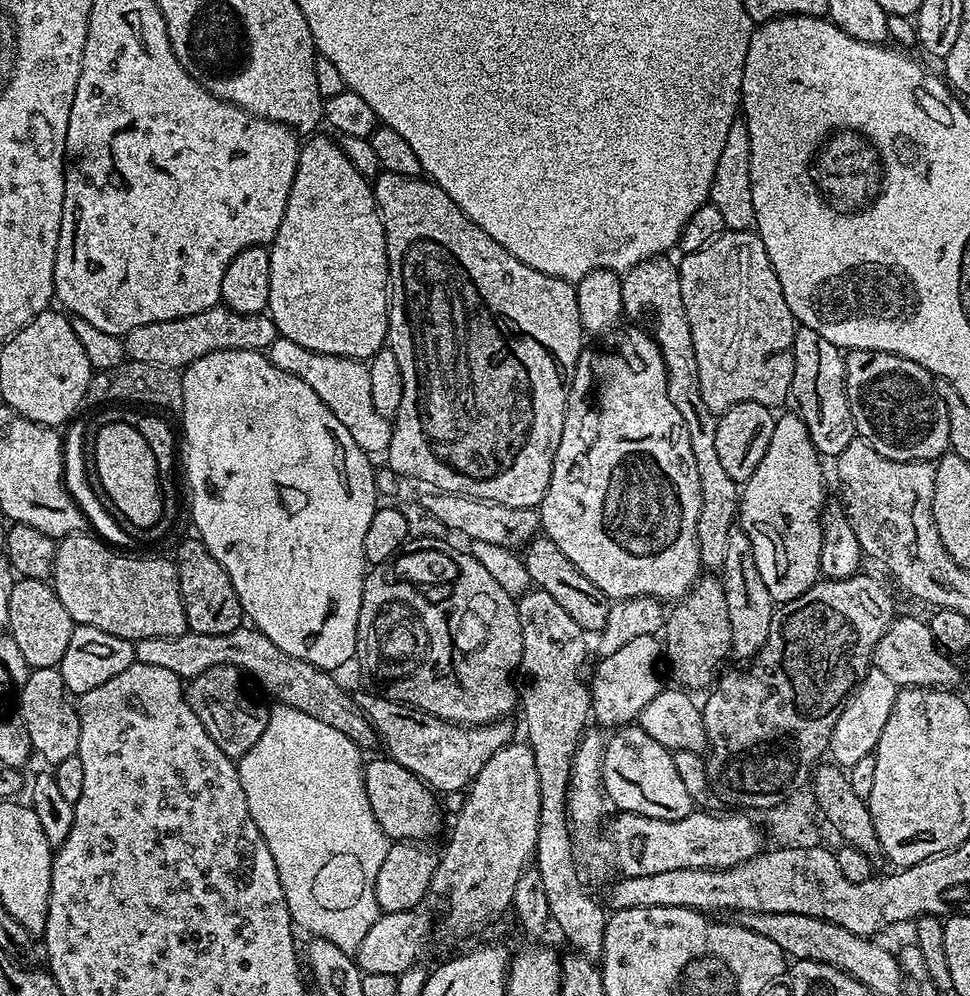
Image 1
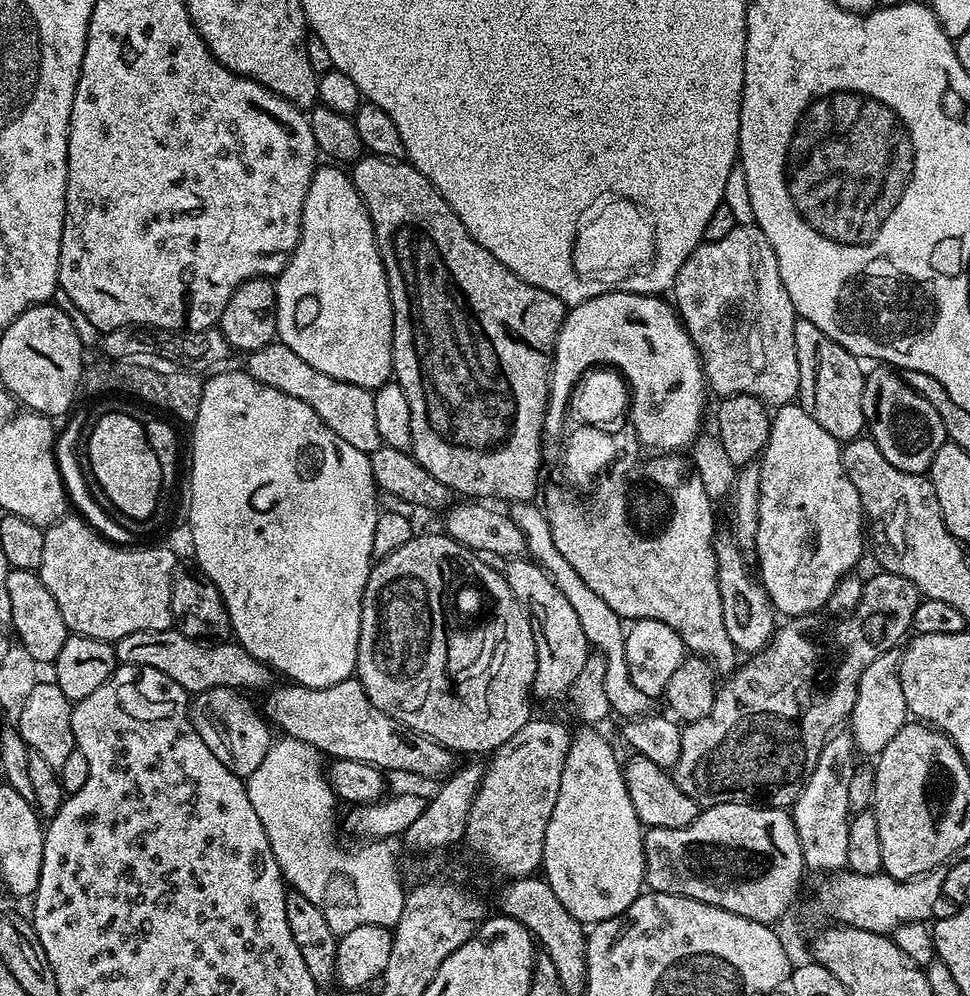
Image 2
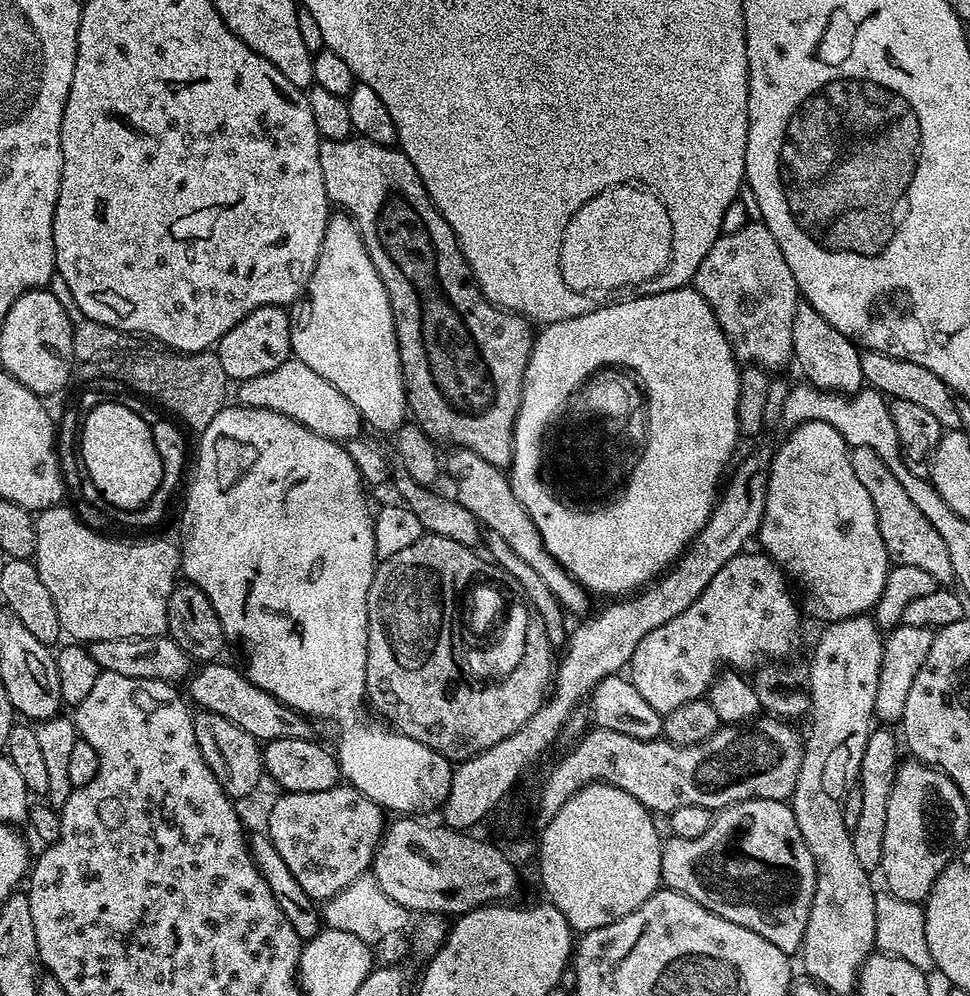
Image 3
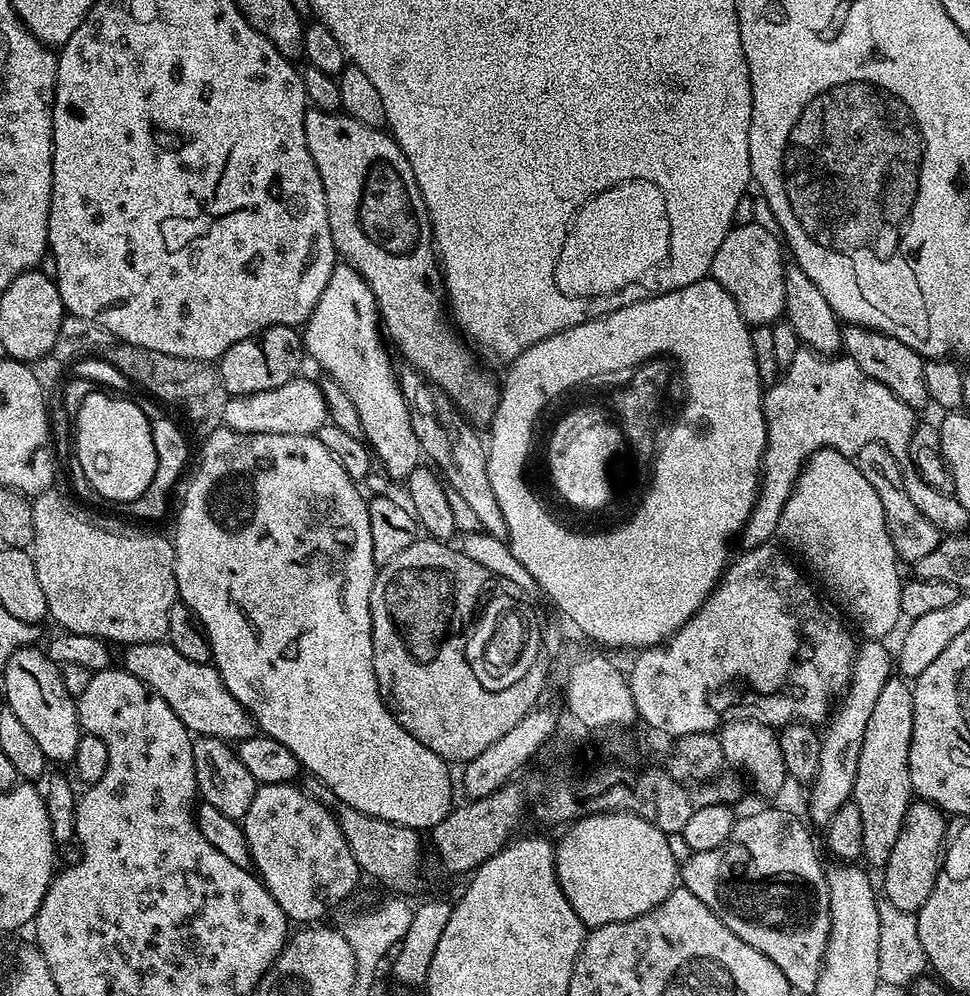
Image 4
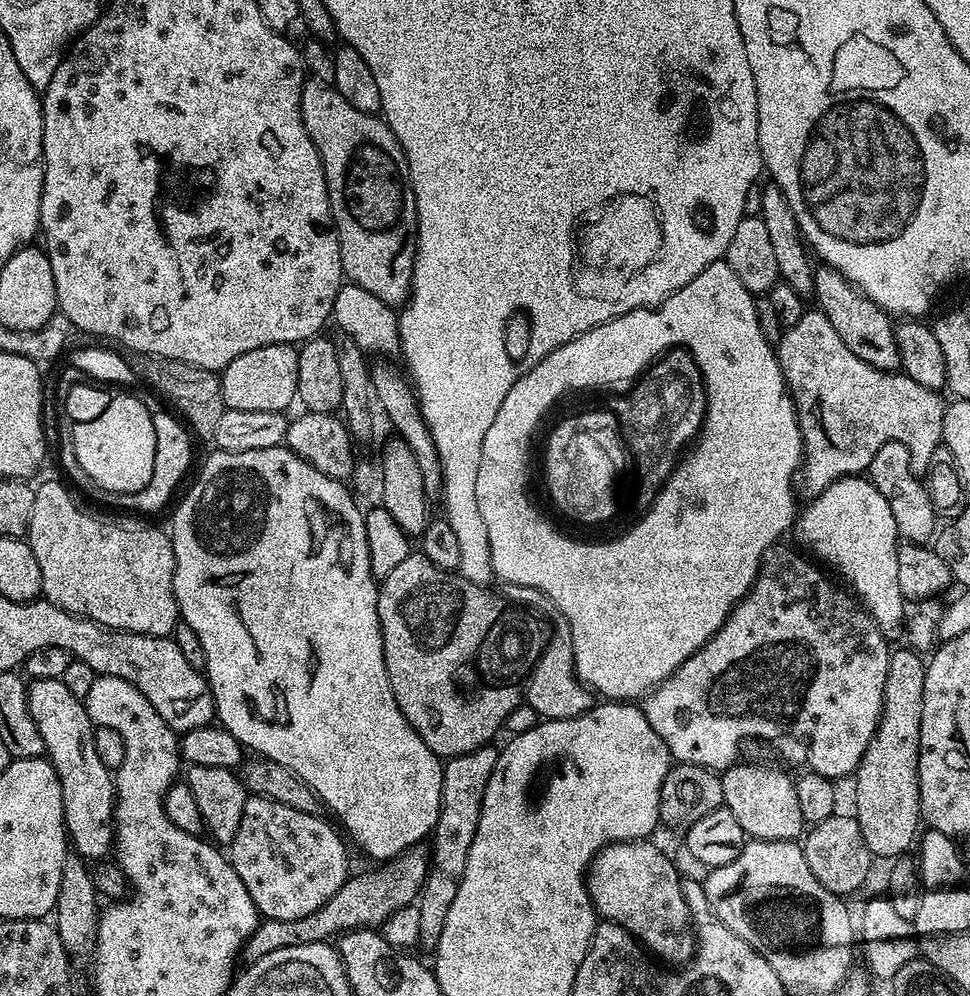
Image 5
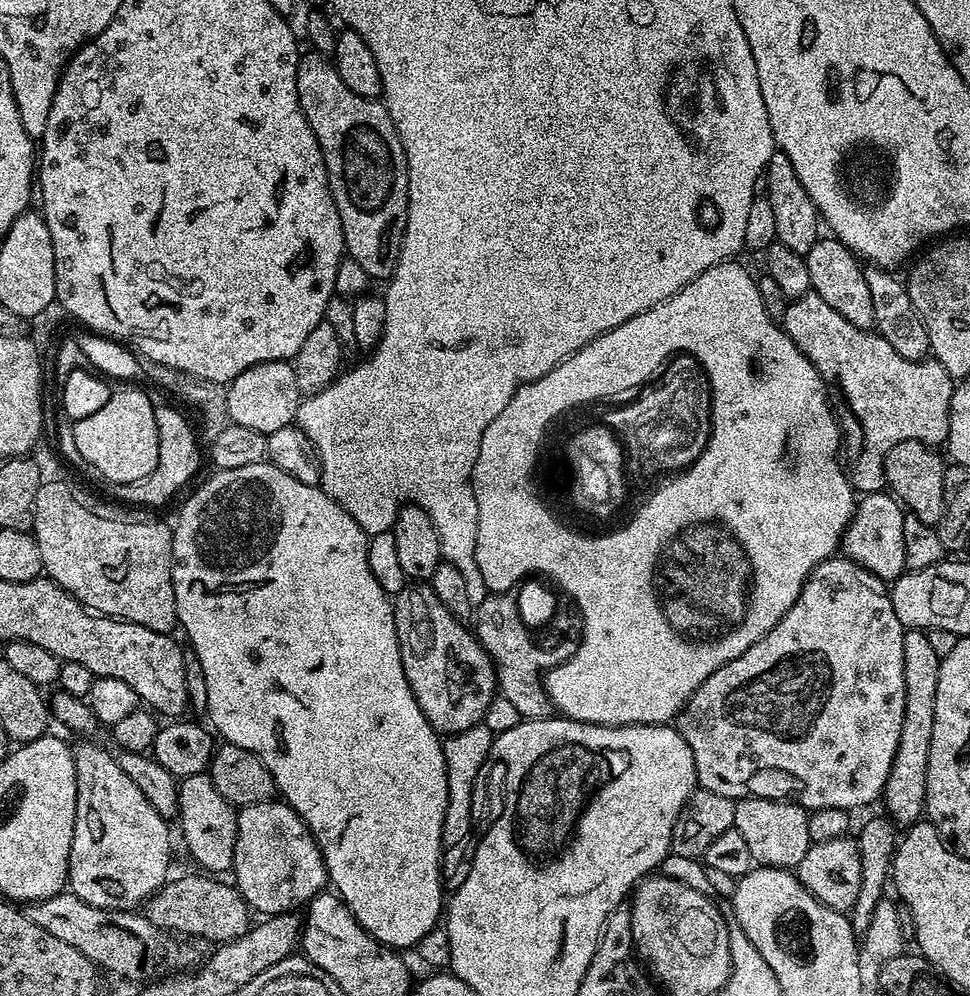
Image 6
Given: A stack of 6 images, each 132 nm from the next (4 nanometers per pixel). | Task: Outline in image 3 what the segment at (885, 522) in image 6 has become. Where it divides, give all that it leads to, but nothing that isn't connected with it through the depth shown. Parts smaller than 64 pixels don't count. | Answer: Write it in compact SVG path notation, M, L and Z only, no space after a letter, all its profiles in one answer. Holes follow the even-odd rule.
M811 420L805 424L795 425L789 432L792 433L781 442L780 449L777 450L776 457L772 460L772 469L769 472L767 469L766 472L766 491L762 496L764 513L758 533L758 541L760 540L761 544L759 547L764 555L771 558L780 567L785 577L791 578L793 581L796 579L816 599L817 606L822 611L829 612L829 617L847 620L849 616L863 616L871 613L886 586L890 561L886 546L882 542L882 534L878 530L878 518L874 514L874 504L870 502L870 494L866 494L866 486L862 486L862 482L858 482L858 474L854 474L850 445L844 441L842 434L838 434L838 430L834 430L834 426L830 426L830 422Z

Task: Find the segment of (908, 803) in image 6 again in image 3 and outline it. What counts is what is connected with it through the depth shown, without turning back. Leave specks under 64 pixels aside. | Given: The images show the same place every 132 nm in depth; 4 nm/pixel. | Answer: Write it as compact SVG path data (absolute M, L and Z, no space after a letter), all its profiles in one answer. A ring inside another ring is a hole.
M873 727L872 733L868 735L866 750L862 754L862 766L860 767L860 779L858 781L858 787L862 794L862 810L858 813L858 822L850 829L854 854L858 857L858 862L862 862L862 866L869 874L875 873L880 866L882 838L886 834L886 802L888 801L890 790L894 786L894 778L896 777L896 769L898 767L898 759L896 760L896 740L898 744L898 736L897 733L895 736L888 728L891 727Z

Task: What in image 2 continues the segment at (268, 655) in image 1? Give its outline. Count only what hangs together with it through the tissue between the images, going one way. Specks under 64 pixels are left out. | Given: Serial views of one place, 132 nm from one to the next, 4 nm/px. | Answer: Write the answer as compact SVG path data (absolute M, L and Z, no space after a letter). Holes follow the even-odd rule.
M175 627L166 630L138 630L115 641L114 647L120 664L150 666L154 670L162 670L166 678L174 678L174 682L178 682L178 686L182 686L189 694L205 692L211 688L267 689L273 683L273 669L251 656L241 644L195 640Z

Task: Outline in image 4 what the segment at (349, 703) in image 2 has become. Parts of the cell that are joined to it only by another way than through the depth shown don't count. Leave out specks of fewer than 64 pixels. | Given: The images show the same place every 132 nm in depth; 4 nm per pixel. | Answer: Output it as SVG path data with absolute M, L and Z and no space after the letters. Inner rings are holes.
M167 642L130 644L123 649L123 652L124 671L141 680L150 691L159 694L166 702L166 706L170 706L170 710L174 710L174 714L182 718L182 726L186 726L189 732L196 736L213 736L219 740L239 742L257 731L256 721L252 715L234 698L234 694L230 694L230 690L226 690L219 670L211 663L190 662L190 658L182 658L182 654L178 654L178 650L174 650L174 646Z

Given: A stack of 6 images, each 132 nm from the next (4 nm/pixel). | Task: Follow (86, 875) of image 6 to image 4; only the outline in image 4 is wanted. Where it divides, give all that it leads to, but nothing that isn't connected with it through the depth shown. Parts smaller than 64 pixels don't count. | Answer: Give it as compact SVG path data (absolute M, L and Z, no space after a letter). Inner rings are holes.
M29 646L19 648L10 654L10 662L6 662L6 670L2 674L4 680L4 696L6 707L14 710L30 730L34 742L38 742L42 754L53 765L75 761L78 742L82 735L80 719L76 713L76 700L62 686L61 665L55 664L48 656L47 651L39 647Z

